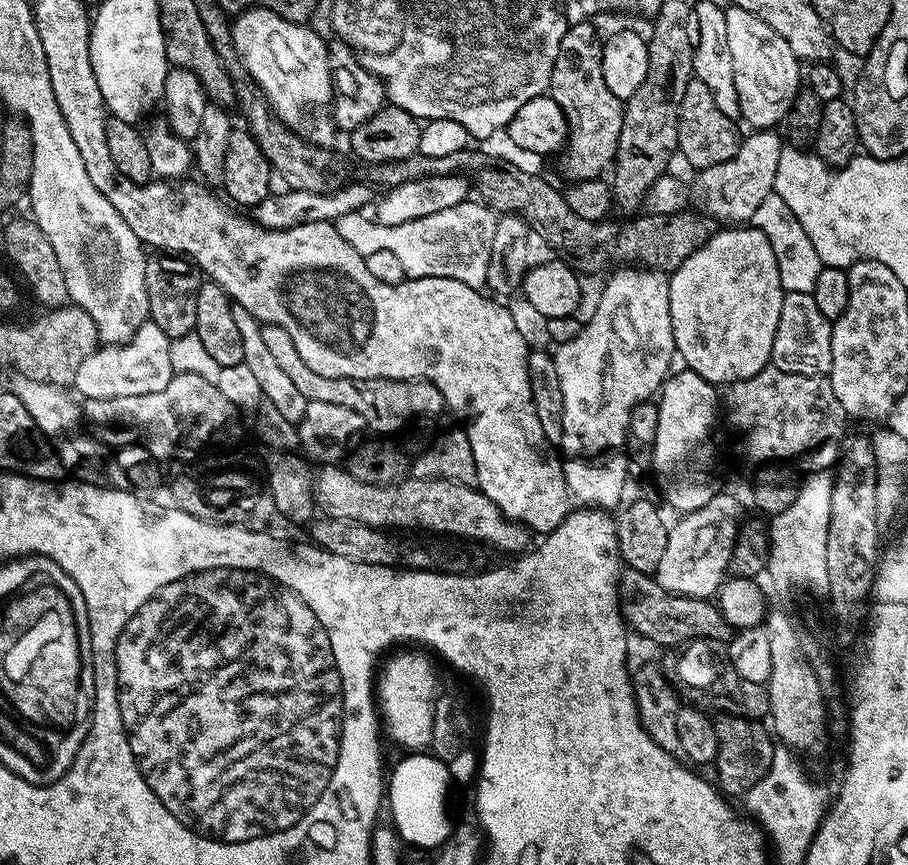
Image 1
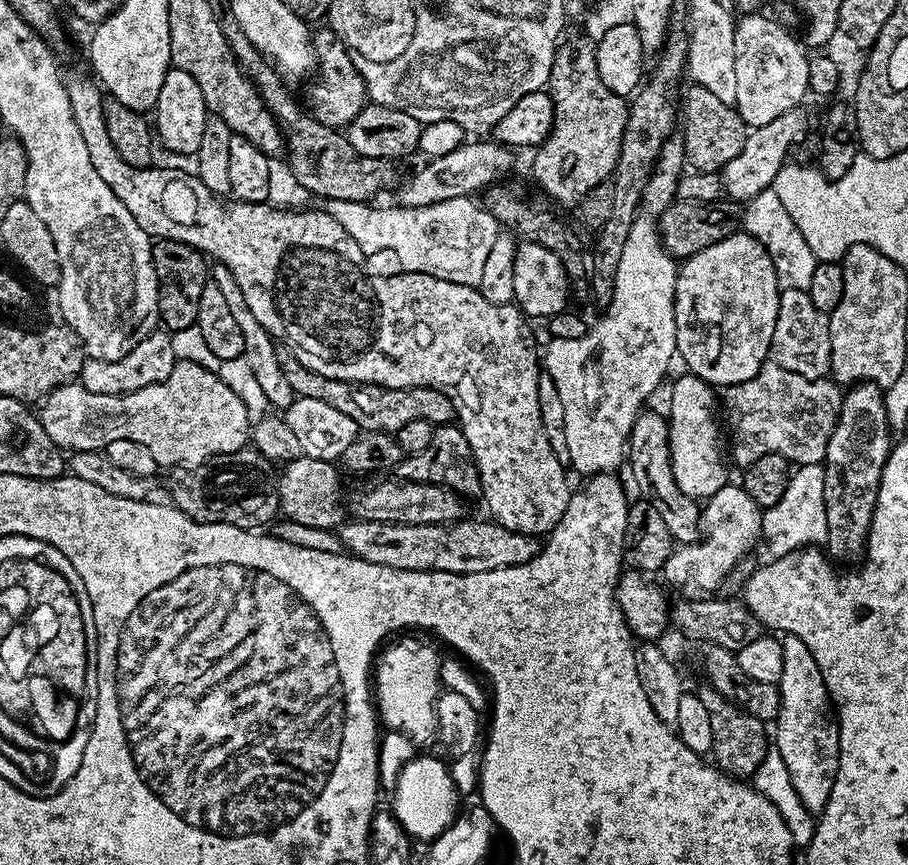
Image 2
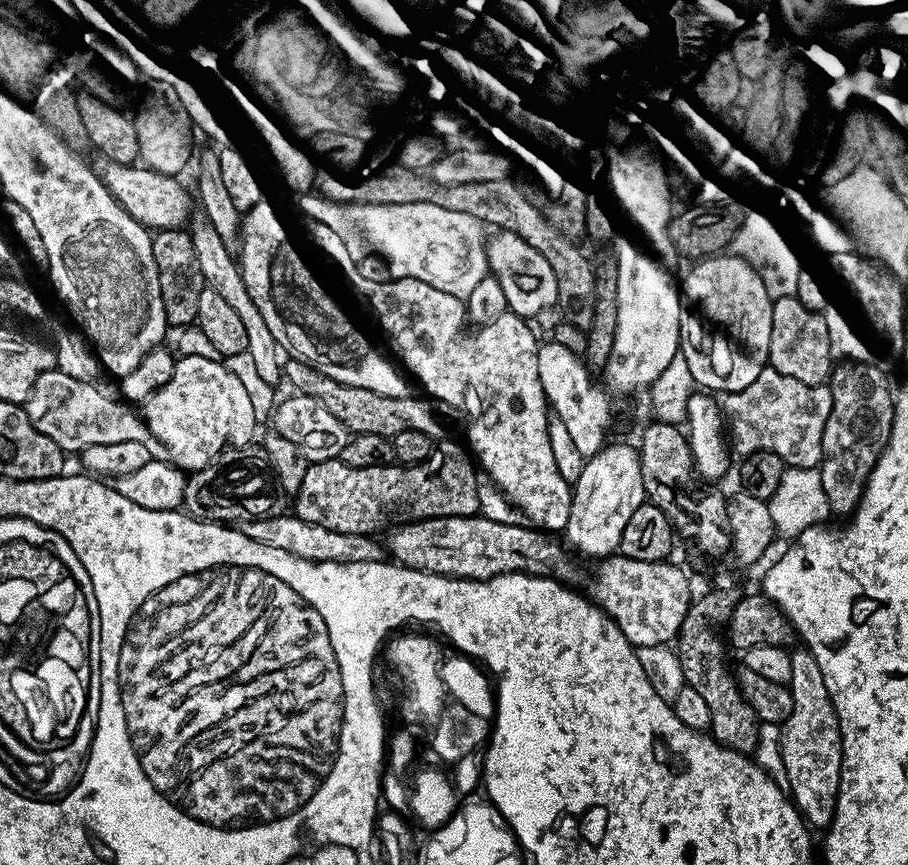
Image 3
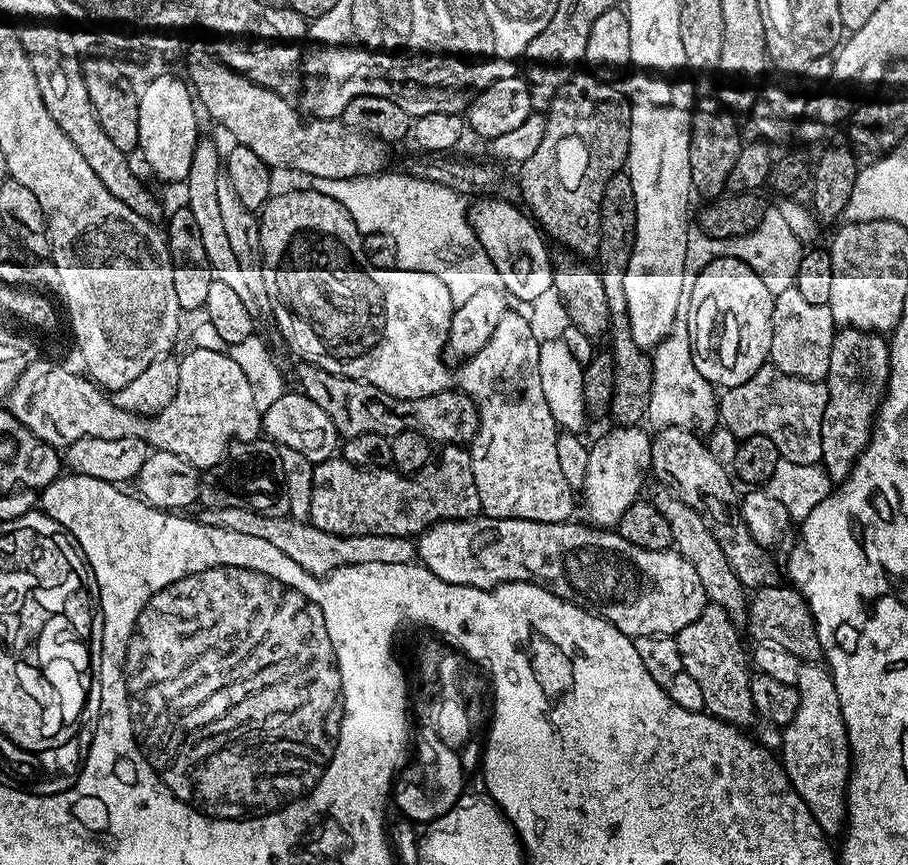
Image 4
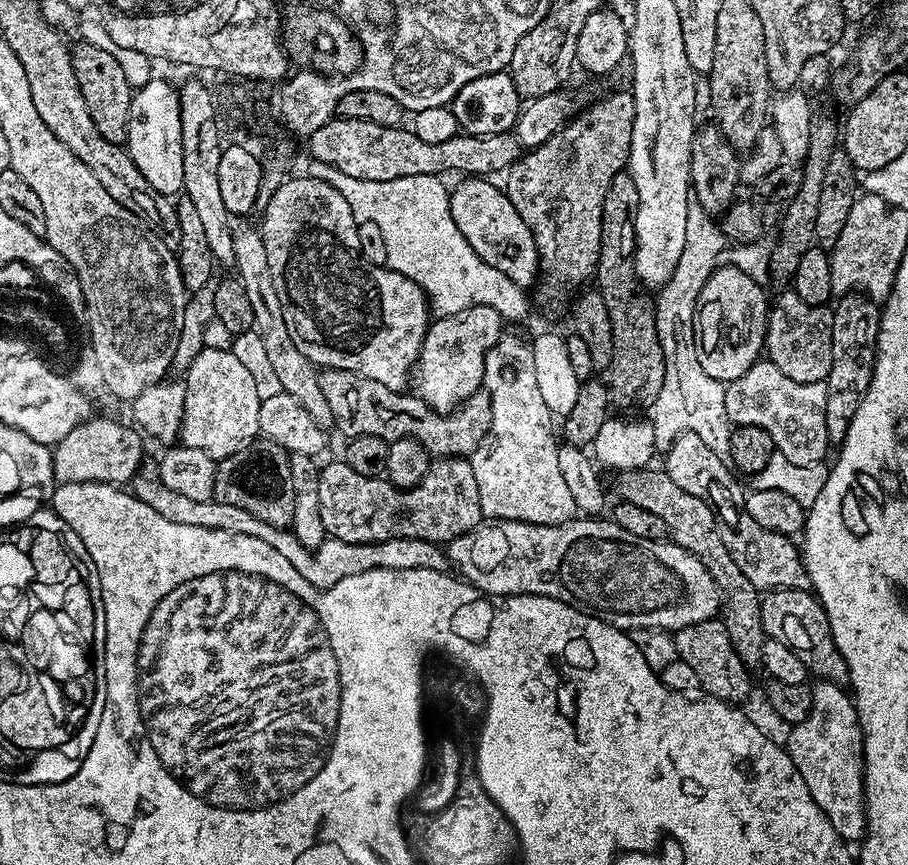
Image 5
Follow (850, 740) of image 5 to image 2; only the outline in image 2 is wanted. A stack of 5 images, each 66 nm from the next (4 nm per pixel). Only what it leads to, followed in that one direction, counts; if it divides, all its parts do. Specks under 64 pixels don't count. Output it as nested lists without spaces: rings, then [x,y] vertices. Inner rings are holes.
[[[785,635],[782,643],[782,678],[778,685],[780,712],[774,721],[774,752],[788,771],[796,799],[808,812],[819,814],[830,798],[840,765],[840,726],[814,654],[806,650],[797,636]]]

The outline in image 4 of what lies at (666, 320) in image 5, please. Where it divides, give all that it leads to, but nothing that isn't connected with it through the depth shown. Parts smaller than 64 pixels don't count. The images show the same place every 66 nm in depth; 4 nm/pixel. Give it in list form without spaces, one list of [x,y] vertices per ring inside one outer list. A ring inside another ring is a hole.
[[[765,207],[763,218],[752,230],[744,236],[736,238],[718,239],[707,234],[698,226],[689,227],[686,242],[686,266],[684,267],[685,277],[695,279],[710,262],[720,257],[732,257],[746,261],[752,270],[766,282],[766,290],[773,298],[783,291],[795,287],[798,267],[804,257],[806,248],[802,246],[791,222],[778,208]],[[678,318],[663,340],[653,349],[651,394],[646,417],[653,429],[694,427],[700,430],[700,427],[706,428],[709,424],[715,425],[719,421],[718,396],[715,387],[699,374],[694,364],[693,339],[689,321]]]

